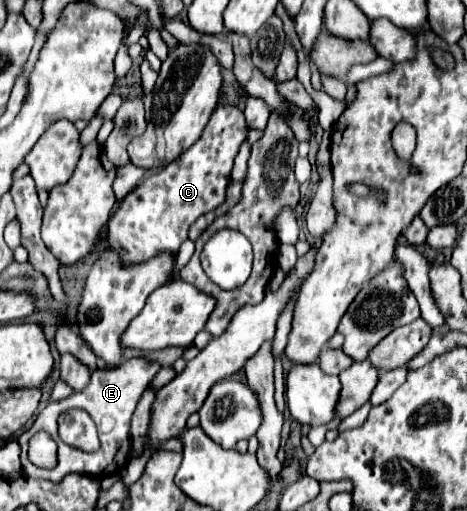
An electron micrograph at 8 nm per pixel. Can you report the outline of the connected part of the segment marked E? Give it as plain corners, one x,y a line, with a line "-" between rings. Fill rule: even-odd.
134,357
130,361
120,363
118,367
112,367
106,371
104,369
94,371
92,381
88,383
88,387
82,393
72,393
70,397
44,407
40,411
40,415
36,417
36,421
32,423
32,427
18,437
18,443
22,449
20,461
22,461
22,469
26,471
26,475
34,477
34,479
48,479
48,481
58,483
60,479
64,479
70,473
82,473
82,475
92,475
92,477
118,473
128,463
128,457
130,457
130,419
132,419
132,413
136,409
136,403
140,401
140,395
146,391
146,387
150,385
150,381
154,379
154,375
158,371
160,371
160,367
156,363
148,363
146,359
-
68,409
84,409
92,417
92,421
98,427
98,437
100,437
100,449
98,451
84,453
80,449
70,449
70,445
62,443
62,439
58,437
58,417
62,413
66,413
-
36,431
50,433
52,439
58,443
58,465
56,465
56,469
38,469
28,461
28,457
26,457
28,445
26,443

